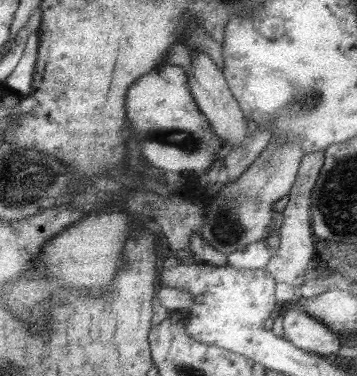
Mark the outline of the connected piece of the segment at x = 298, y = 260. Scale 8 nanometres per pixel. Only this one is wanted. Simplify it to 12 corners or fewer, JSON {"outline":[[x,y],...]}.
{"outline":[[323,150],[300,159],[262,268],[298,289],[315,252],[308,210]]}

